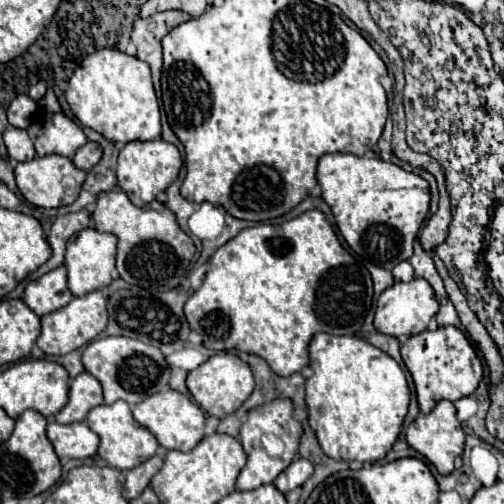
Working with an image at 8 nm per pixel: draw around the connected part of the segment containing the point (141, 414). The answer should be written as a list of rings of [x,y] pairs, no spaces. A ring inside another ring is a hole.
[[[164,391],[158,395],[150,395],[150,399],[144,399],[142,403],[132,407],[134,411],[134,419],[148,427],[158,443],[166,449],[176,449],[176,451],[190,451],[194,449],[202,439],[204,439],[204,425],[206,425],[206,417],[202,413],[202,409],[190,401],[184,393],[178,391]]]

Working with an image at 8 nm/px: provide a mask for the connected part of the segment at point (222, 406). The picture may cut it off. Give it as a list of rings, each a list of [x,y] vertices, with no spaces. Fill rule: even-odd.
[[[216,353],[206,363],[202,363],[200,367],[196,367],[194,371],[188,373],[186,385],[192,393],[192,397],[196,399],[196,403],[208,415],[226,417],[226,415],[234,413],[250,397],[250,393],[254,389],[254,377],[252,377],[252,371],[250,371],[248,363],[242,361],[238,355],[234,355],[234,353]]]

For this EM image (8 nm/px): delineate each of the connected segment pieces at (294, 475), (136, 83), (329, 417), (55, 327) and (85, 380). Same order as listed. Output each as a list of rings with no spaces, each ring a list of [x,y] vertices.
[[[294,459],[290,463],[290,467],[286,467],[274,481],[274,485],[286,493],[286,491],[292,491],[300,485],[304,485],[304,481],[312,475],[314,471],[314,465],[308,461],[308,459]]]
[[[100,49],[88,55],[68,81],[66,99],[84,127],[102,133],[114,143],[152,141],[160,137],[160,105],[154,93],[150,65],[118,49]]]
[[[318,333],[310,341],[310,367],[314,375],[306,379],[306,403],[322,451],[336,461],[384,459],[400,435],[410,403],[402,367],[360,337],[330,333]]]
[[[92,291],[84,297],[74,297],[66,307],[48,313],[42,317],[42,333],[36,341],[36,345],[46,353],[46,355],[66,355],[92,339],[96,339],[108,325],[108,311],[106,311],[106,297],[102,291]]]
[[[84,371],[70,381],[70,399],[66,407],[56,413],[54,419],[64,425],[84,421],[88,411],[102,403],[104,403],[104,397],[102,397],[100,381],[94,375]]]

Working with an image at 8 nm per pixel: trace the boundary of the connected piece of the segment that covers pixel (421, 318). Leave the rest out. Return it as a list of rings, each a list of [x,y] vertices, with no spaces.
[[[412,279],[408,283],[396,281],[392,287],[388,287],[380,299],[378,309],[374,317],[374,325],[380,333],[394,335],[398,339],[406,339],[410,335],[422,333],[428,327],[428,321],[438,313],[438,299],[434,295],[434,289],[426,279]]]

